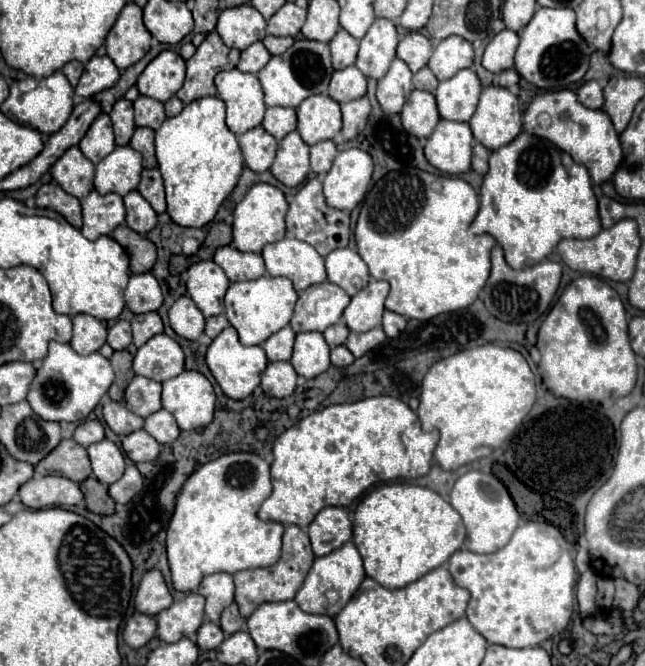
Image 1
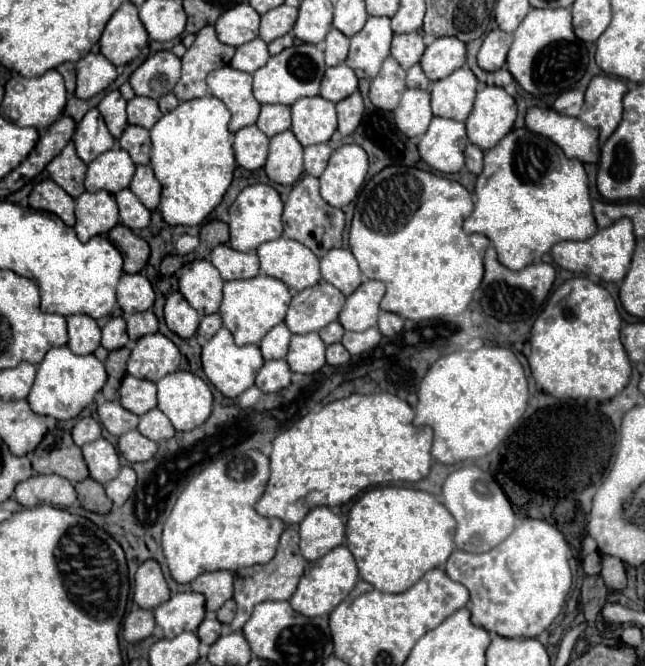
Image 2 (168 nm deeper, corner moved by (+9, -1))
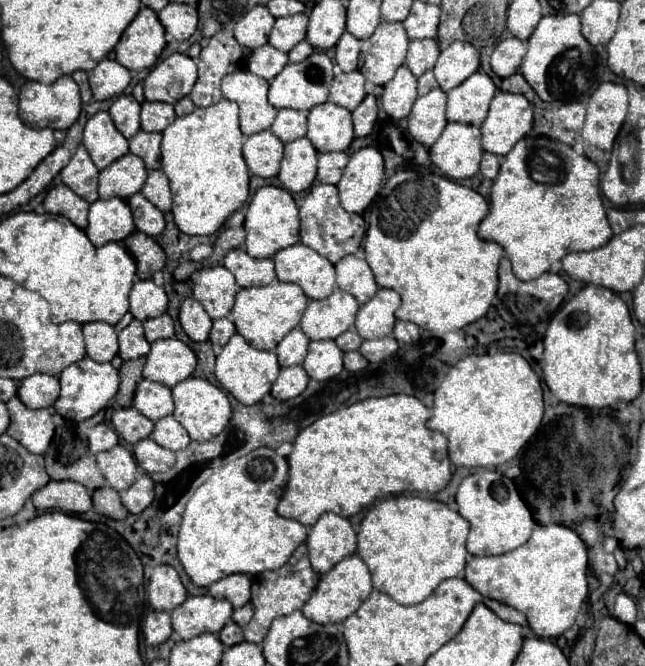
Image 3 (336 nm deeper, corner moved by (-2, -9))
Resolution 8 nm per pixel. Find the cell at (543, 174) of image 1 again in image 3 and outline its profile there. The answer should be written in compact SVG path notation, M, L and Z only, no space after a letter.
M522 137L500 165L500 173L494 179L490 193L488 217L480 221L478 237L502 245L512 261L514 275L522 281L540 277L554 261L560 261L570 251L590 251L602 247L612 237L612 231L600 197L600 169L586 155L576 153L570 145L564 145L552 137Z

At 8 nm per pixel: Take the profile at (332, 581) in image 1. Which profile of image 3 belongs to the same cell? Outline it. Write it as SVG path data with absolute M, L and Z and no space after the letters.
M348 555L344 557L344 561L338 561L328 573L322 575L320 583L316 585L314 595L306 601L306 605L302 607L302 613L316 623L328 625L328 623L340 623L346 617L350 617L360 605L362 601L372 593L372 581L370 581L370 569L368 565L356 555Z

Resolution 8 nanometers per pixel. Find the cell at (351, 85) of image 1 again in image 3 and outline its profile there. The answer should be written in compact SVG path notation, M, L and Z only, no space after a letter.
M350 71L350 73L338 73L334 77L334 83L330 87L330 101L336 105L342 105L346 109L356 109L360 101L366 97L364 91L366 77L360 71Z

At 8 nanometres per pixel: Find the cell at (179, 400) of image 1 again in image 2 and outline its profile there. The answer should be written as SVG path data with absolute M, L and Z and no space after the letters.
M175 371L163 377L161 381L157 381L157 401L159 401L157 409L161 409L169 417L169 421L177 431L191 431L209 419L213 395L209 385L197 375L189 371Z

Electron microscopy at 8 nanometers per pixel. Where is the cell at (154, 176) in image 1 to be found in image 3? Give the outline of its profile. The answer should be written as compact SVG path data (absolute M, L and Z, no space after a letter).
M152 169L148 171L148 179L144 183L142 189L144 197L154 203L160 211L170 211L172 209L172 193L170 193L170 185L168 185L168 177L164 175L162 169Z

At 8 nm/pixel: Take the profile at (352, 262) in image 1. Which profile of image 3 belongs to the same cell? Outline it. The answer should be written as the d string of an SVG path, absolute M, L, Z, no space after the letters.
M362 251L342 257L334 267L336 267L336 285L342 291L350 293L358 303L366 303L376 293L378 285Z

